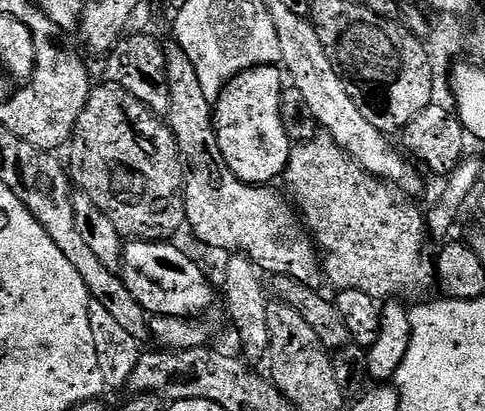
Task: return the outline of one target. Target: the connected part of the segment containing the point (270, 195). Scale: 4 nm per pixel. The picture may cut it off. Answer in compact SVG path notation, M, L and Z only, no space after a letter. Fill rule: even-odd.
M178 44L166 47L167 52L167 95L171 98L169 111L169 125L179 141L179 153L183 155L185 163L185 201L187 203L186 225L207 246L215 250L238 252L246 254L248 258L262 269L271 270L273 274L284 274L306 286L317 288L323 282L323 268L319 261L316 243L308 228L301 221L296 207L286 198L282 198L277 191L271 190L267 184L252 184L243 182L225 164L225 156L219 147L219 137L215 131L215 115L213 103L207 99L205 92L201 92L201 80L197 80L197 68L193 68L193 60L185 56L185 52Z

